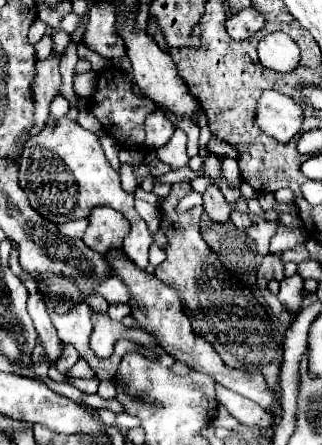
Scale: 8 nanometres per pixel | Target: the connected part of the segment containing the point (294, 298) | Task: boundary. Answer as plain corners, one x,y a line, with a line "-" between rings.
299,275
289,277
285,281
281,281
281,291
279,291
279,301
291,311
299,311
301,309
301,291
303,291
303,279

